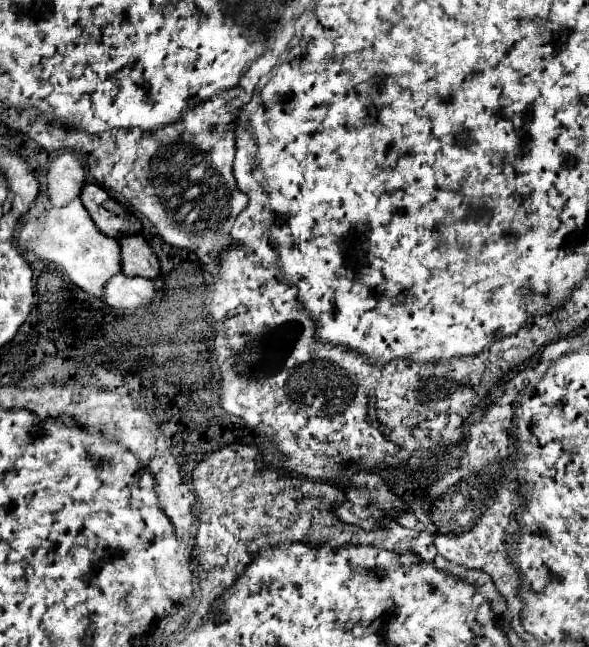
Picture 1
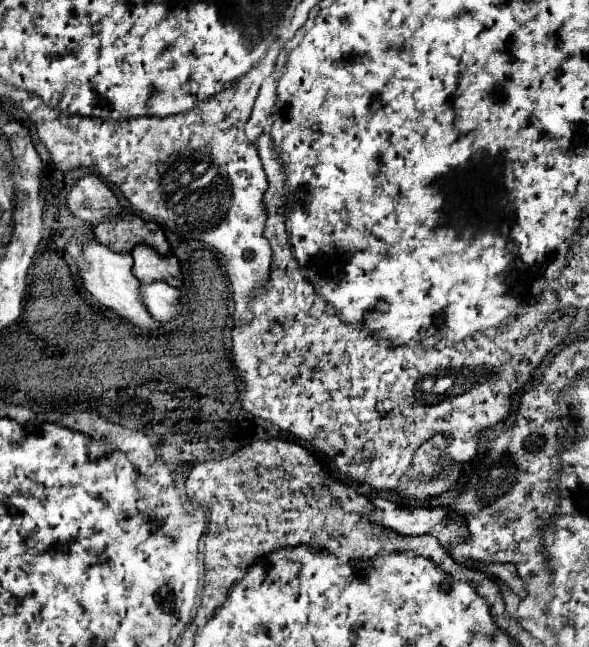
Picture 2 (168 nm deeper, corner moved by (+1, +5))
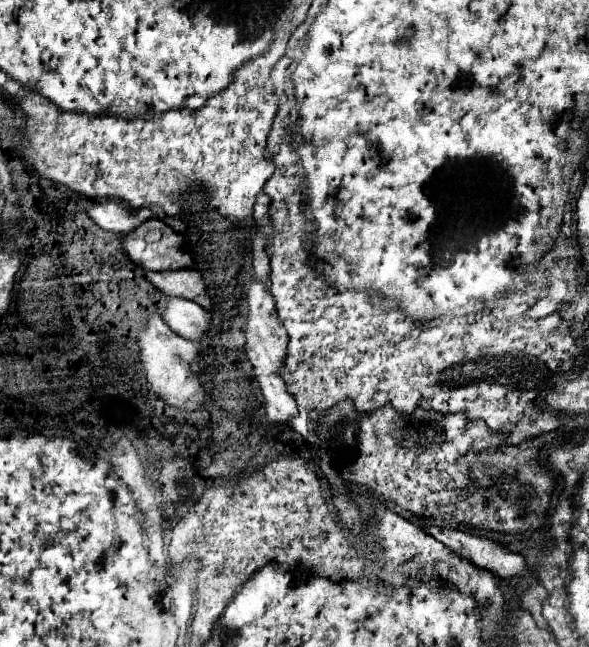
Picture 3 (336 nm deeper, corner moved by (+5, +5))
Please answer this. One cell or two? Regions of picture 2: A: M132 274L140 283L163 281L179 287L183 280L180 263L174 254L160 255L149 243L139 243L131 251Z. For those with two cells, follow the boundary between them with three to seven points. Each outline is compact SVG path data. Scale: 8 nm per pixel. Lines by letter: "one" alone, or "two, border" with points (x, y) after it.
A: one

